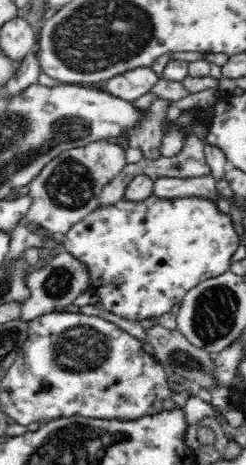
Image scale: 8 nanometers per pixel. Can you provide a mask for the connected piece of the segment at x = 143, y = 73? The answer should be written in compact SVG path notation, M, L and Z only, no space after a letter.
M142 68L124 72L110 81L106 81L106 86L101 89L109 96L134 103L151 92L158 82L159 79L152 68Z

